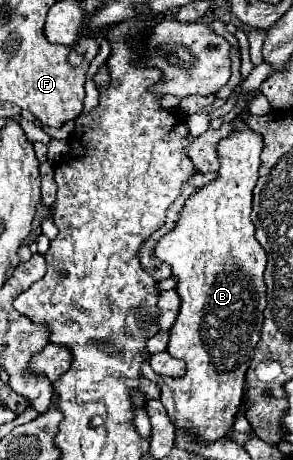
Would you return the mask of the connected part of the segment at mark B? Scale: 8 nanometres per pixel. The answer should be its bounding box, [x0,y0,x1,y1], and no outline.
[153,110,267,442]

